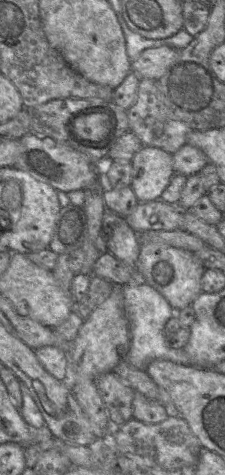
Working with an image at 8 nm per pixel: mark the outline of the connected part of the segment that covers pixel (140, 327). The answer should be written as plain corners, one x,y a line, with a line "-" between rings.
141,279
124,285
122,291
130,327
130,349
126,360
135,368
142,370
145,370
149,362
157,359
190,365
190,359
185,350
171,348
164,333
166,323
176,314
170,303

